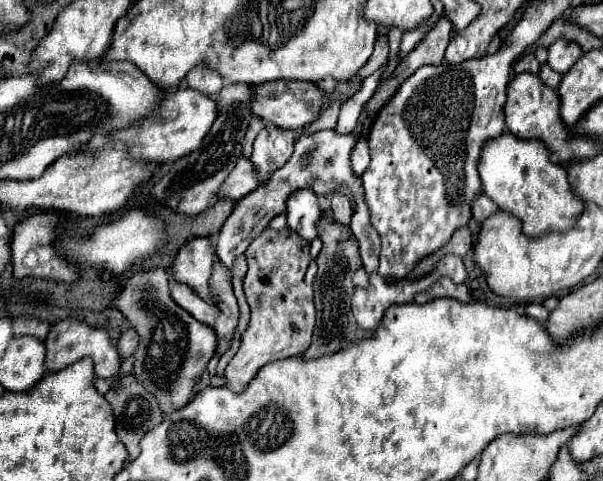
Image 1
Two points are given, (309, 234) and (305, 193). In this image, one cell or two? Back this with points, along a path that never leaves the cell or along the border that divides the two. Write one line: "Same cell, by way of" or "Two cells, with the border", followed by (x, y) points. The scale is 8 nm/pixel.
Same cell, by way of (308, 219)

